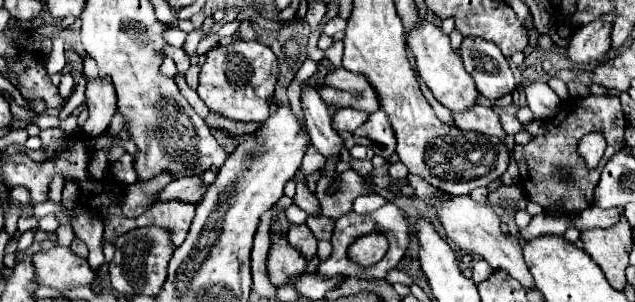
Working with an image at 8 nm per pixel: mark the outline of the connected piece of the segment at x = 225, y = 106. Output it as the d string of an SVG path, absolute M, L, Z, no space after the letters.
M234 42L208 50L196 92L216 114L236 122L264 122L270 114L268 98L274 94L278 74L278 58L268 46L260 42Z

